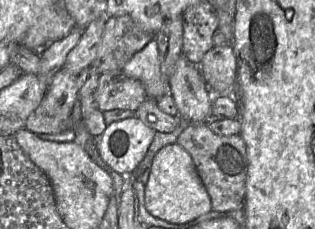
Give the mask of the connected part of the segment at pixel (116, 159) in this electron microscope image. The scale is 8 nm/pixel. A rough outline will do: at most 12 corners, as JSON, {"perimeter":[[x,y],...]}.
{"perimeter":[[134,115],[108,124],[97,150],[131,175],[154,134]]}

